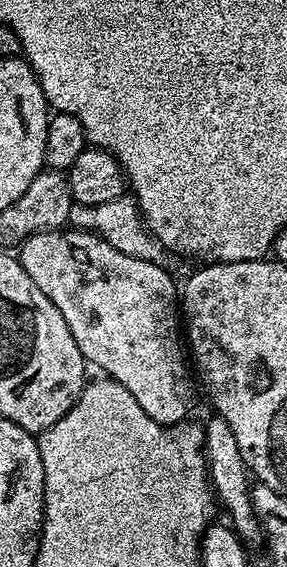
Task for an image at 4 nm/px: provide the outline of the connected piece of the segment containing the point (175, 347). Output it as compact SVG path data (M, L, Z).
M72 228L34 234L19 251L18 262L67 321L85 360L123 384L156 423L180 425L195 404L197 384L179 336L177 287L164 265L123 254L102 237Z

